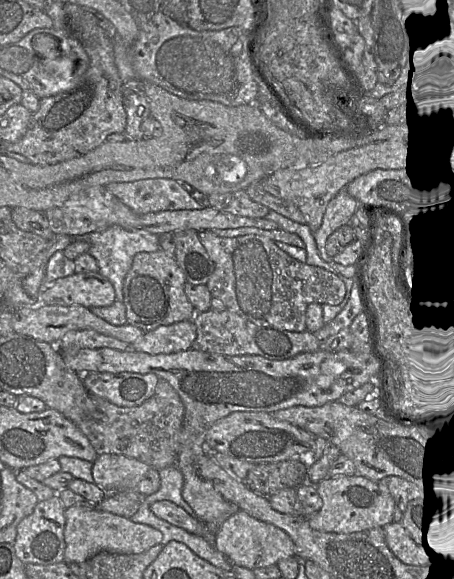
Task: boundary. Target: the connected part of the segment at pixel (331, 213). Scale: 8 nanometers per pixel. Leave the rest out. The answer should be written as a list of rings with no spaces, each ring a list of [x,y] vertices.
[[[342,189],[328,204],[320,228],[313,233],[319,253],[323,256],[335,257],[334,252],[328,251],[328,237],[343,225],[351,223],[359,208],[359,202],[346,189]]]

